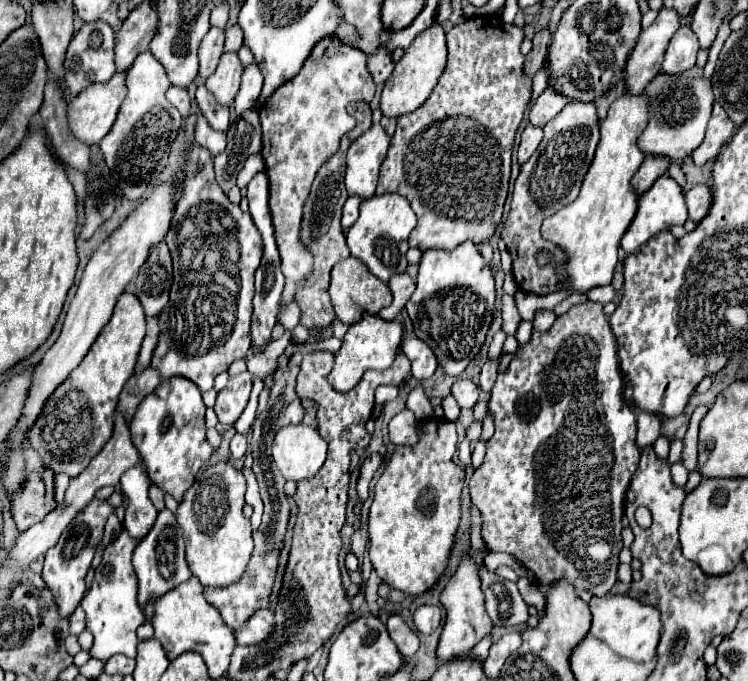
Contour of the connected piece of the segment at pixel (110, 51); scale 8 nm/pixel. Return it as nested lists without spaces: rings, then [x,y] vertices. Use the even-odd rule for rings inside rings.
[[[100,20],[86,22],[70,40],[64,68],[66,68],[64,80],[66,80],[66,88],[70,96],[80,94],[92,82],[107,82],[116,72],[114,68],[114,30],[106,22],[100,22]]]

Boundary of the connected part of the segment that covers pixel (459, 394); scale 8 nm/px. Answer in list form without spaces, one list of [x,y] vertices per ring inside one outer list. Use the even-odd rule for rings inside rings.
[[[456,380],[452,384],[452,396],[456,398],[460,408],[474,408],[478,402],[478,386],[472,380]]]

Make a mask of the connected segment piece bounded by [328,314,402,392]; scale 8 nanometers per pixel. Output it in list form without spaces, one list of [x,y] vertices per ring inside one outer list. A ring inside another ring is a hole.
[[[364,314],[360,322],[352,324],[342,340],[342,348],[336,352],[336,360],[334,360],[334,368],[328,374],[328,382],[336,392],[348,392],[352,390],[362,374],[366,370],[386,370],[400,348],[400,340],[402,340],[402,324],[400,322],[384,322],[378,316],[370,316]]]

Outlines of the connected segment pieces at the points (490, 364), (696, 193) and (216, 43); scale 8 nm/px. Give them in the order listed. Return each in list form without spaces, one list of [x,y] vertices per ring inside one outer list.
[[[486,360],[484,368],[482,368],[482,372],[480,372],[480,388],[482,388],[482,392],[486,392],[486,394],[490,394],[492,382],[496,380],[498,362],[500,362],[500,360]]]
[[[698,184],[692,190],[688,190],[686,192],[686,206],[688,206],[690,218],[694,222],[700,222],[712,206],[712,186],[710,184]]]
[[[210,28],[210,32],[204,36],[200,44],[200,76],[204,80],[214,74],[222,52],[224,52],[224,30]]]

